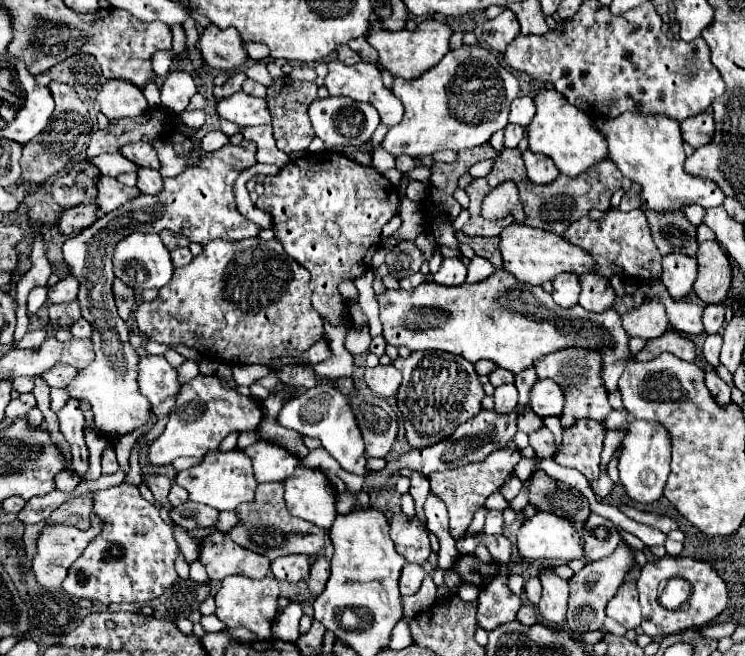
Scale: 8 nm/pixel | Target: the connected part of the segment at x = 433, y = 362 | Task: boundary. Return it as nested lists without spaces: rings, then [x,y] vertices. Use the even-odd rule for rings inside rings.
[[[412,351],[408,357],[396,357],[392,365],[402,373],[402,385],[398,389],[398,409],[404,415],[404,427],[406,427],[406,439],[410,447],[424,449],[430,445],[436,445],[444,439],[448,439],[458,425],[470,421],[482,411],[482,397],[484,389],[480,383],[480,377],[470,361],[464,357],[456,357],[444,351]]]

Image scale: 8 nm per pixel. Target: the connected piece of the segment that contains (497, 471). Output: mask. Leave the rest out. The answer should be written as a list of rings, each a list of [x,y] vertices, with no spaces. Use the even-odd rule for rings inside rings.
[[[504,447],[504,449],[496,449],[482,463],[472,463],[472,465],[464,465],[458,469],[430,475],[430,491],[436,493],[446,503],[448,513],[452,515],[452,537],[454,539],[464,537],[466,527],[470,525],[474,513],[480,507],[484,507],[484,501],[488,499],[490,493],[498,491],[504,485],[504,481],[508,479],[510,471],[514,469],[518,461],[520,461],[520,451],[512,447]]]

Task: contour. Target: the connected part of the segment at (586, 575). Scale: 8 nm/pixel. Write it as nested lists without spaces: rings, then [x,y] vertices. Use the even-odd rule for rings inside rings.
[[[620,541],[620,545],[616,547],[616,551],[610,557],[590,561],[584,565],[582,571],[574,573],[574,577],[568,581],[570,597],[568,597],[568,617],[566,617],[566,623],[574,635],[602,629],[602,623],[606,619],[606,615],[604,615],[606,603],[610,601],[610,597],[616,595],[618,587],[624,583],[624,577],[628,575],[628,571],[632,569],[634,563],[636,563],[634,549],[626,541]]]

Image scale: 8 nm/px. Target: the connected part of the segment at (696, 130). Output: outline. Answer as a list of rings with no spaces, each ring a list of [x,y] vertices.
[[[698,113],[690,119],[684,119],[680,123],[680,131],[682,131],[682,139],[684,143],[692,145],[692,147],[702,147],[712,139],[714,133],[714,119],[710,113]]]

